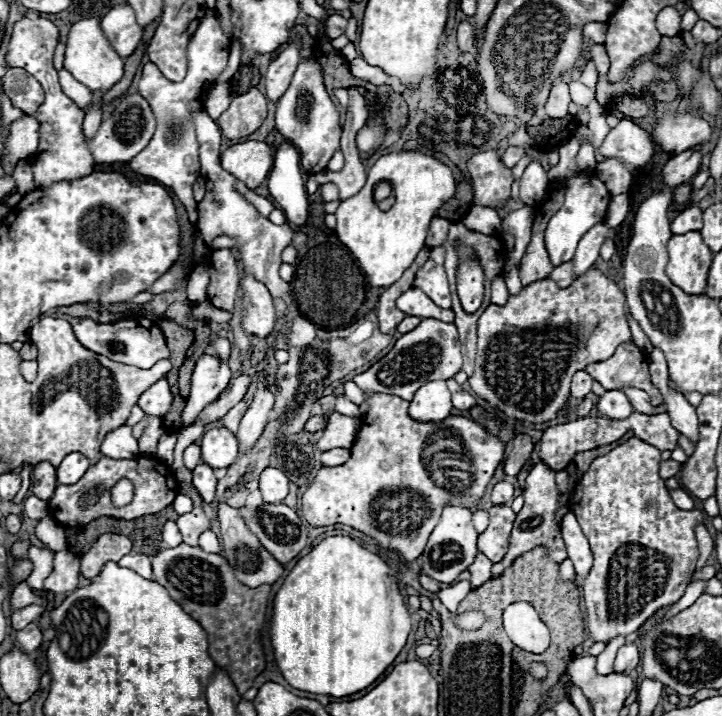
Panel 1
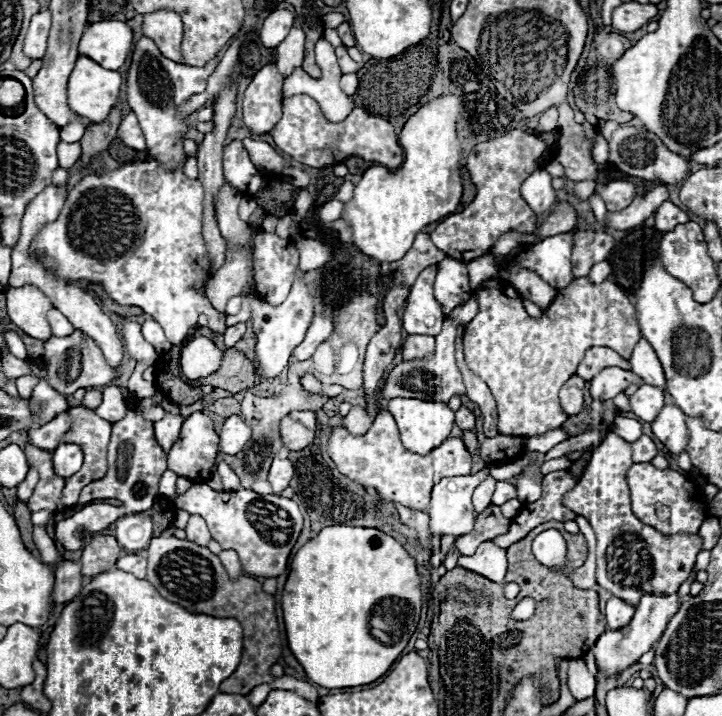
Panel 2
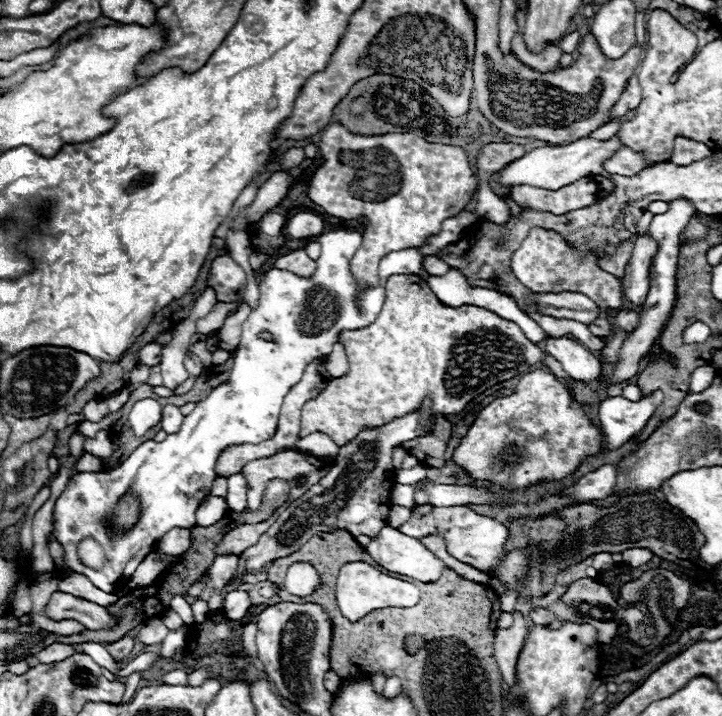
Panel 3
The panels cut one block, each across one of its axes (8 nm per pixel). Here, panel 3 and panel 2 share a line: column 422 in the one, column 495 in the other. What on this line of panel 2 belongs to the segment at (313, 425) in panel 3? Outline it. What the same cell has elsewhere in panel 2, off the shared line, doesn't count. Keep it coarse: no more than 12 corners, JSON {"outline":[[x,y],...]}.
{"outline":[[576,278],[540,318],[504,280],[478,290],[466,362],[498,432],[560,428],[586,348],[628,360],[624,290]]}

